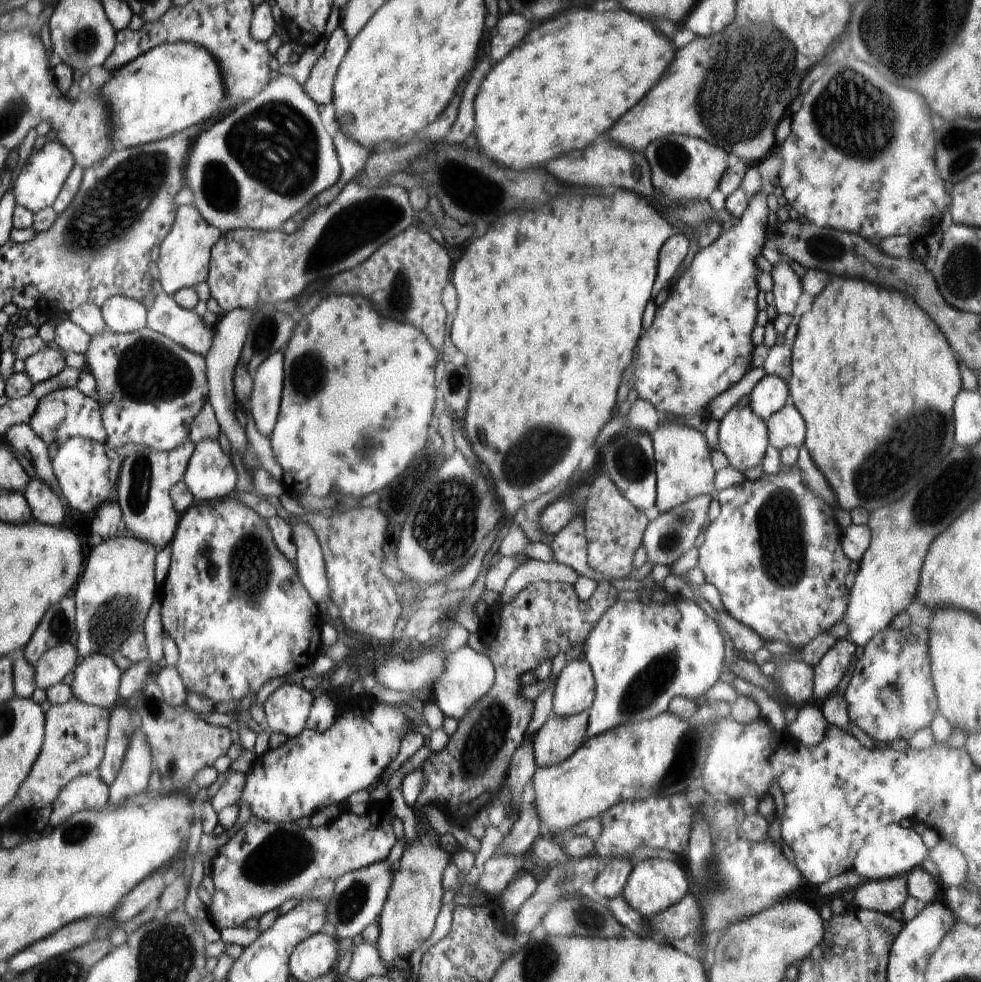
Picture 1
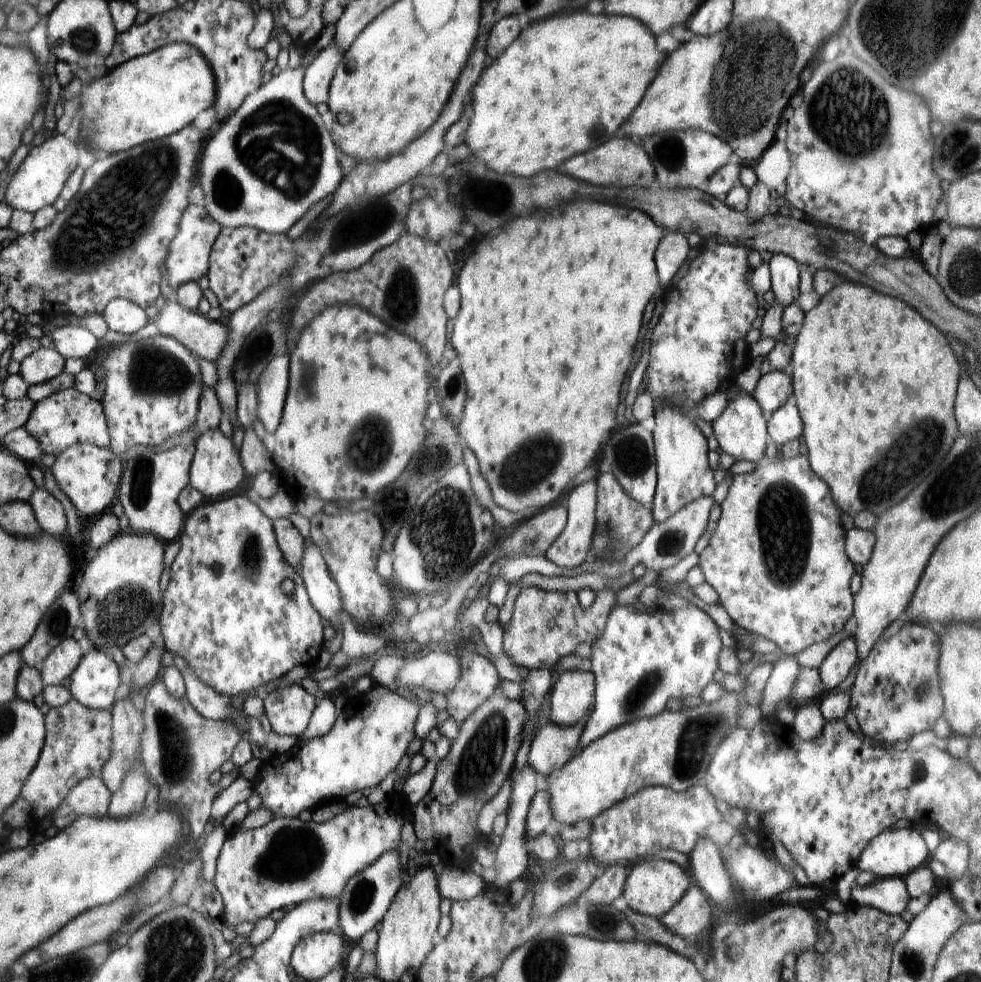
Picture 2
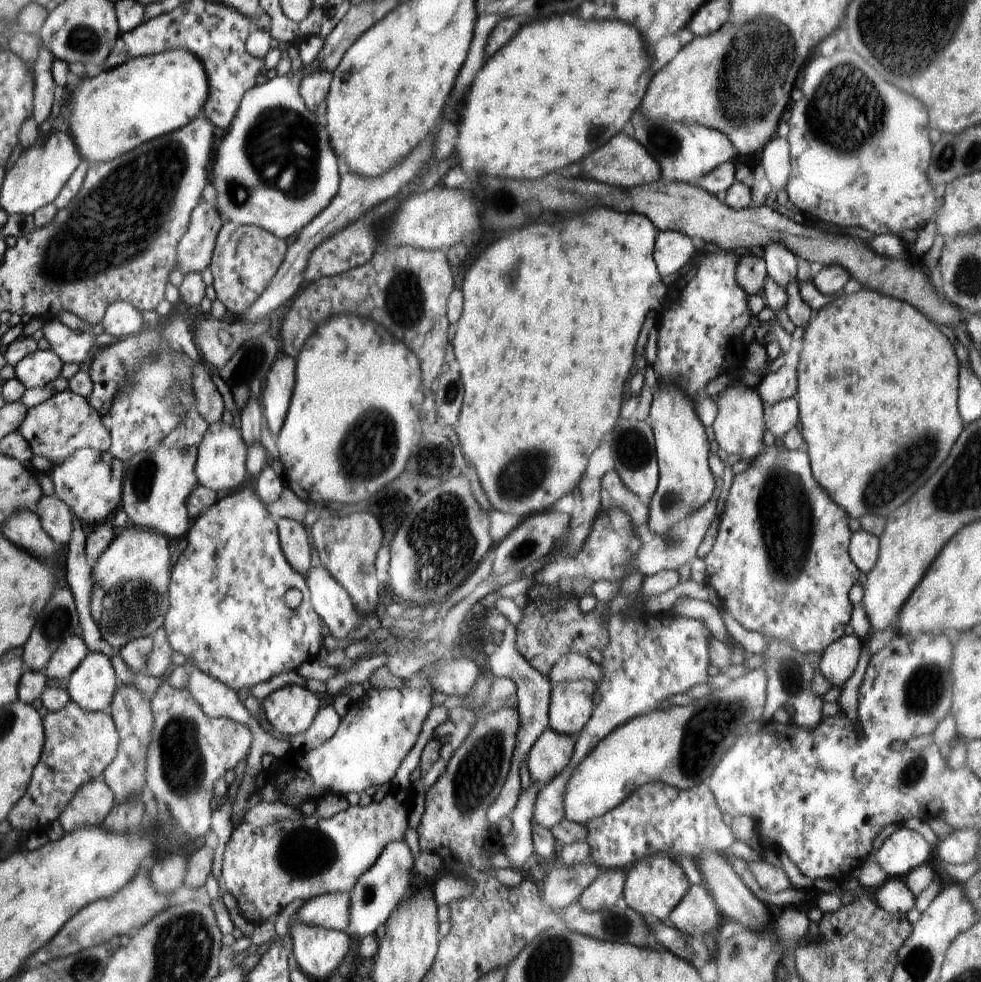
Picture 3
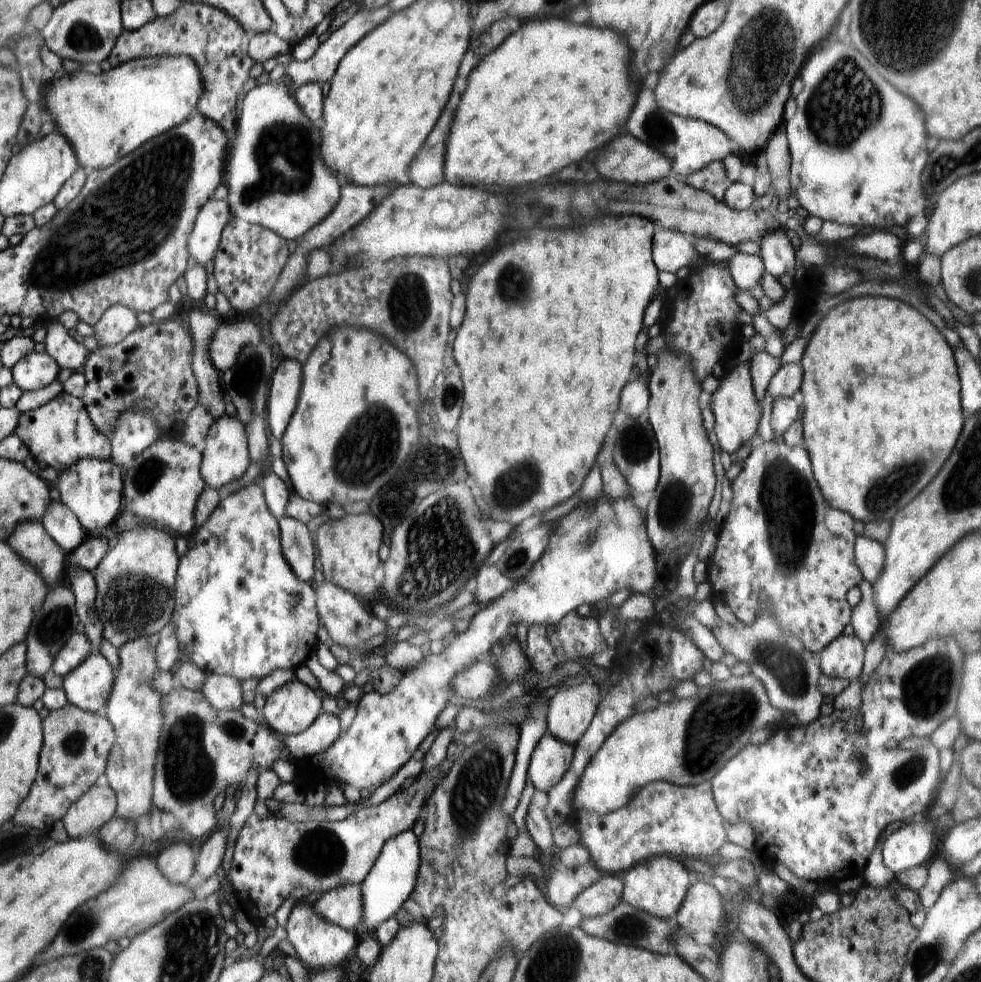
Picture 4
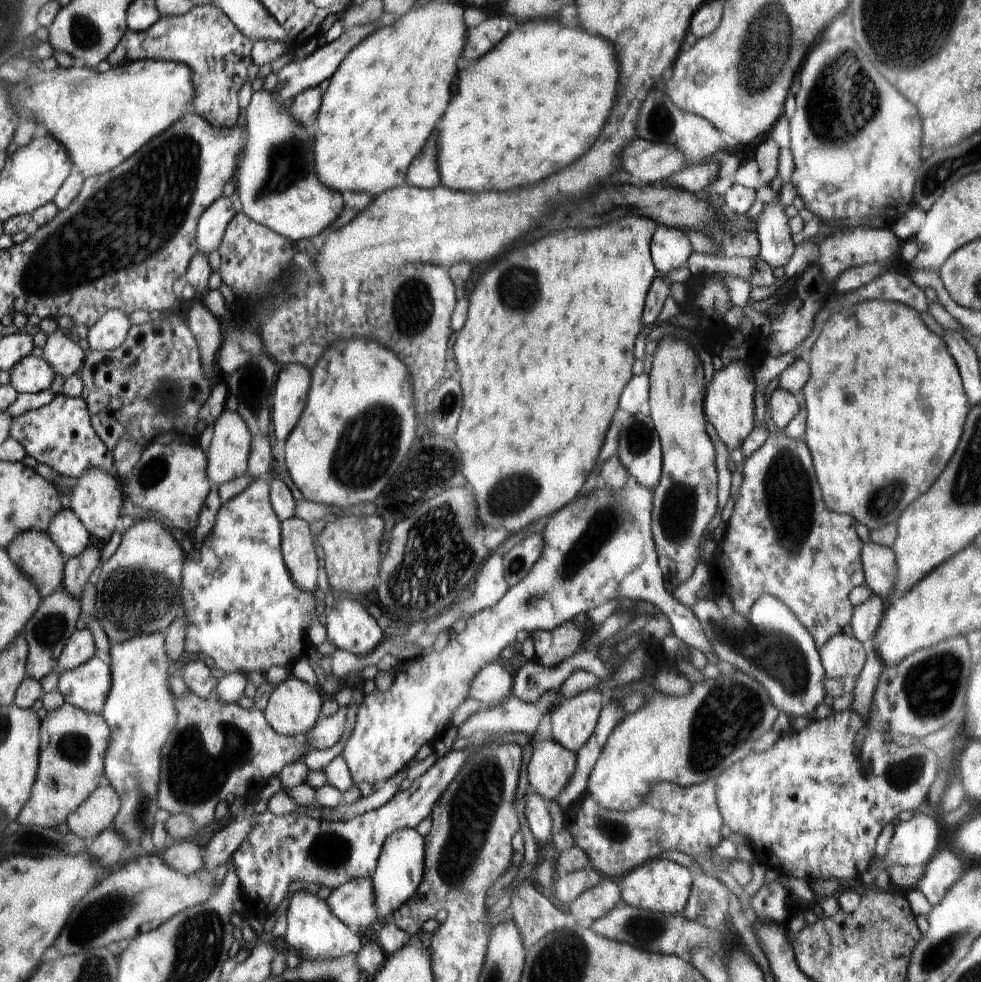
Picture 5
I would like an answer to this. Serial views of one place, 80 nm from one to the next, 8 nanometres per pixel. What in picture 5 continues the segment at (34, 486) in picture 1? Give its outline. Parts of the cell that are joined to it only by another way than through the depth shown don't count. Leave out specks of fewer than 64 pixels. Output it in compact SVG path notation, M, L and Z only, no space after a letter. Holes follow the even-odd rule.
M60 509L49 522L46 531L65 560L80 556L90 542L91 534L70 509Z

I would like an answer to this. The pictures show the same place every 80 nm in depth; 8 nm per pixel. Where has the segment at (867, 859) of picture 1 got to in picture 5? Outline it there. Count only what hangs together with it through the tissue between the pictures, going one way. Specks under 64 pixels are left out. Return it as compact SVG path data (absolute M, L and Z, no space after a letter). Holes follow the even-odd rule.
M918 814L908 821L897 821L889 850L882 866L918 865L924 867L936 852L938 846L938 824L928 814Z

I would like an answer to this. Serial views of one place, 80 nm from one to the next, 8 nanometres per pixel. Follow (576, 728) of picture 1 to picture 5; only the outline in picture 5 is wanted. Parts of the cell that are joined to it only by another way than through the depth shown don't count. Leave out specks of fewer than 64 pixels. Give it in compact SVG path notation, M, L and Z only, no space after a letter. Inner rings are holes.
M547 733L535 737L530 750L529 784L541 797L556 801L573 777L577 754L558 744Z

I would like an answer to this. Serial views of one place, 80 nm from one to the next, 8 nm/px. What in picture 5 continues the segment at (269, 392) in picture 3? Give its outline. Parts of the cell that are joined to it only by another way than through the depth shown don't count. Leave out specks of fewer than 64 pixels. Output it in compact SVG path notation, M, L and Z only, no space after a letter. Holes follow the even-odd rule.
M300 363L282 365L278 370L273 394L272 439L288 439L306 409L310 390L310 372Z

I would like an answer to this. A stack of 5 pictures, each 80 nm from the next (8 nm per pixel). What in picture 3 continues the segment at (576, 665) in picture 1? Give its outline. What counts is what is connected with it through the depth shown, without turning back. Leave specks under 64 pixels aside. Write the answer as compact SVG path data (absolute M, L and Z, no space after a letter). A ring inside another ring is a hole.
M570 680L570 682L558 682L551 688L549 701L549 726L560 734L578 736L584 728L584 724L590 720L595 710L594 694L597 692L597 683L592 680Z

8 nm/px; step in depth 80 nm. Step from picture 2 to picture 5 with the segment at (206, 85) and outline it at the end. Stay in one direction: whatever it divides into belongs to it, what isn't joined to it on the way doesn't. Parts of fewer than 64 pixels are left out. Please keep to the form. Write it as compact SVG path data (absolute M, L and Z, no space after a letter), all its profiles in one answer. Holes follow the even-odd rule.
M150 59L111 66L104 73L86 66L65 69L48 64L14 84L16 112L24 118L34 118L37 124L46 128L48 134L52 134L55 139L60 138L59 143L64 144L65 149L68 148L71 170L80 173L85 179L112 171L112 168L118 167L124 159L130 159L155 136L162 135L178 122L183 115L183 108L191 104L194 96L194 77L187 64Z

